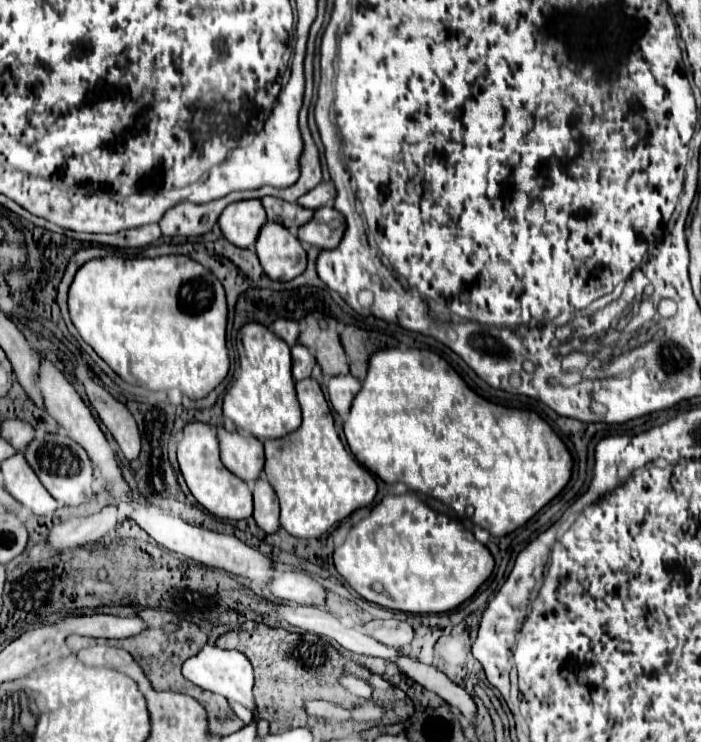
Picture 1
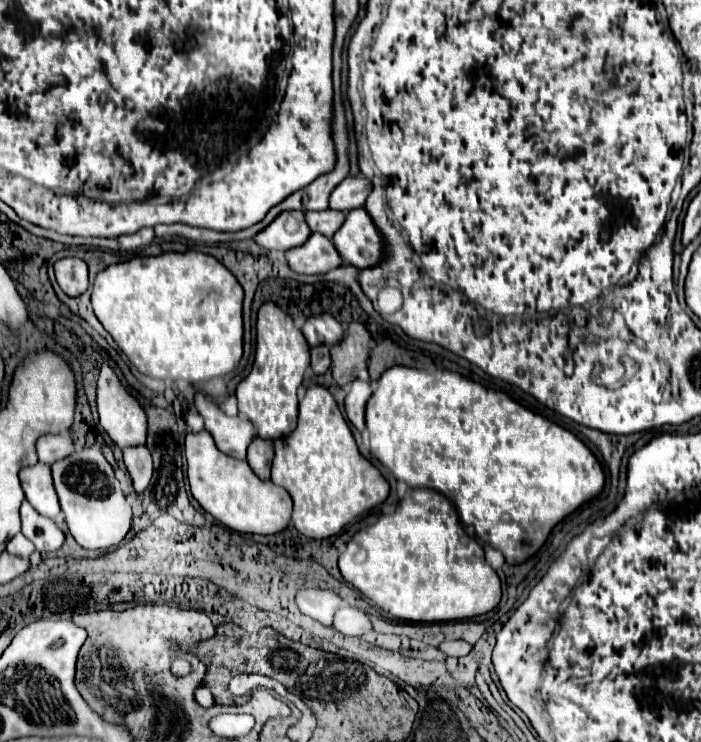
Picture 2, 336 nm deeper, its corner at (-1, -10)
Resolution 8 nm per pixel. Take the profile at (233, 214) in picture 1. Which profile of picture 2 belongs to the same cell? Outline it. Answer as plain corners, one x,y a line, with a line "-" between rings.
302,210
282,212
270,226
266,226
258,236
254,236
256,244
266,250
292,250
302,246
310,238
312,230
306,224

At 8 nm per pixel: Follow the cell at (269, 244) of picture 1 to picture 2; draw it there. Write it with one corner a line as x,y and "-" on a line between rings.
312,234
306,244
288,250
284,258
298,274
326,274
344,264
334,242
322,234

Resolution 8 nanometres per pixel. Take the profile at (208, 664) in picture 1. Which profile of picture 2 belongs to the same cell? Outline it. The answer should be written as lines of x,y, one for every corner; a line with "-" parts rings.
198,686
196,692
194,692
194,696
196,696
196,702
202,708
212,708
214,706
214,698
212,698
212,694
210,694
210,690
206,686

